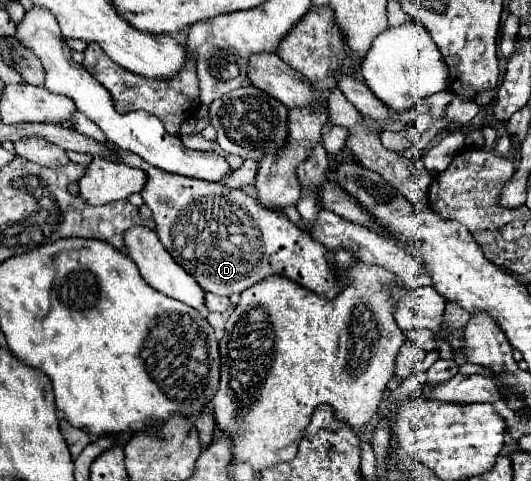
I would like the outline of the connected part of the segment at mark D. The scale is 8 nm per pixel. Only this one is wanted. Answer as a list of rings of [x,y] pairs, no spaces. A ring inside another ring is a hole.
[[[118,150],[116,160],[148,174],[148,182],[140,194],[154,214],[158,238],[170,256],[192,274],[202,290],[218,296],[240,294],[272,274],[292,278],[326,298],[332,298],[342,288],[342,282],[334,278],[330,268],[328,250],[290,222],[284,212],[258,206],[258,202],[242,190],[164,172],[126,150]]]

